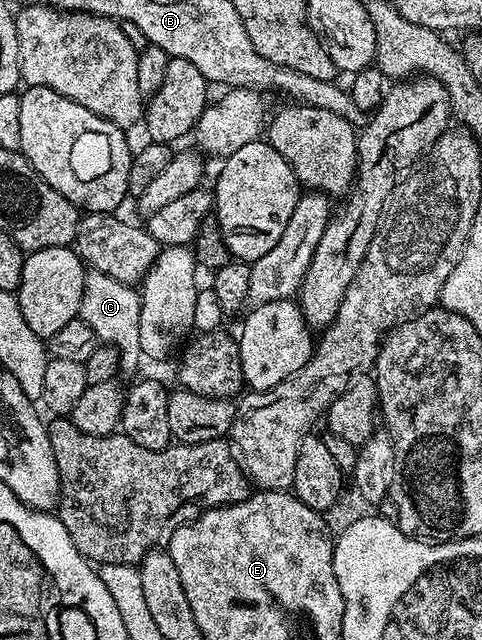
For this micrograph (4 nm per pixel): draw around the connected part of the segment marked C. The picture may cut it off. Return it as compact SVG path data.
M89 270L85 274L78 318L86 325L90 325L90 329L94 329L101 344L111 345L120 352L121 372L132 371L140 361L142 362L139 347L139 313L140 291L135 286L114 281L114 277L106 277L106 273L94 270Z

